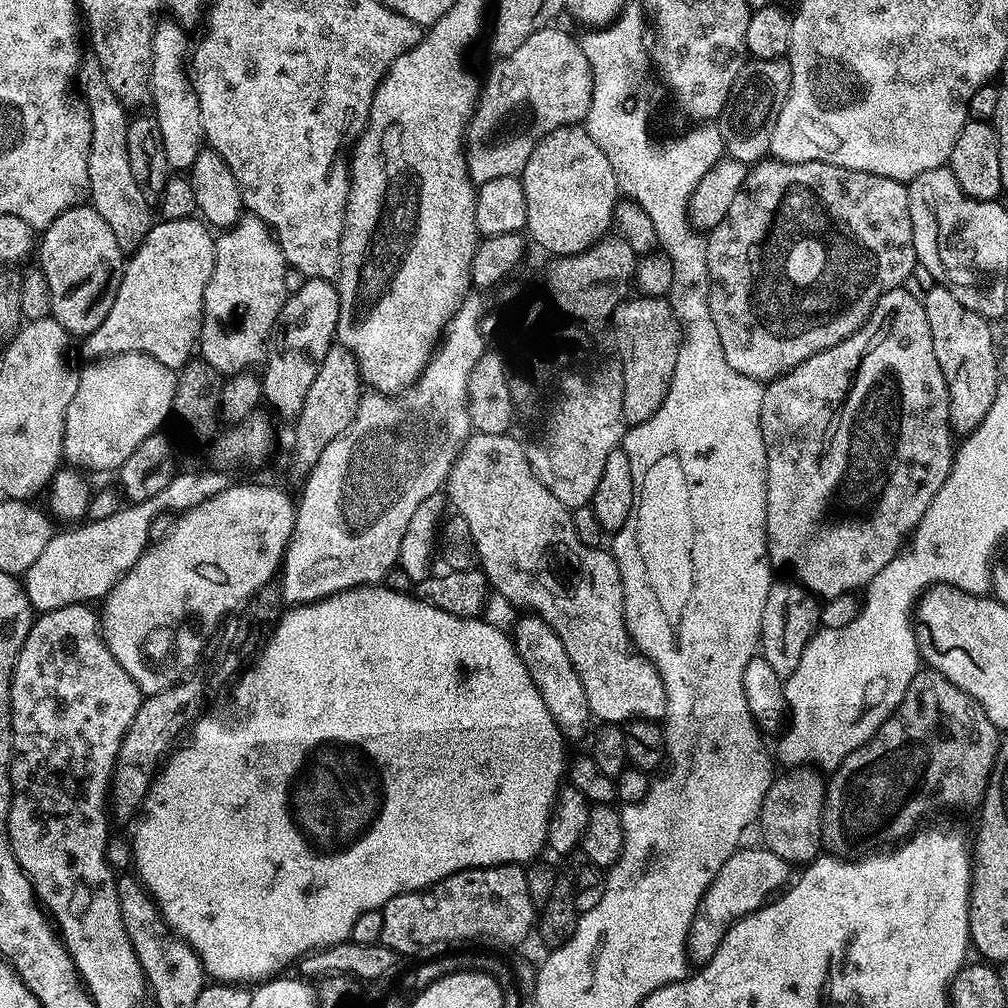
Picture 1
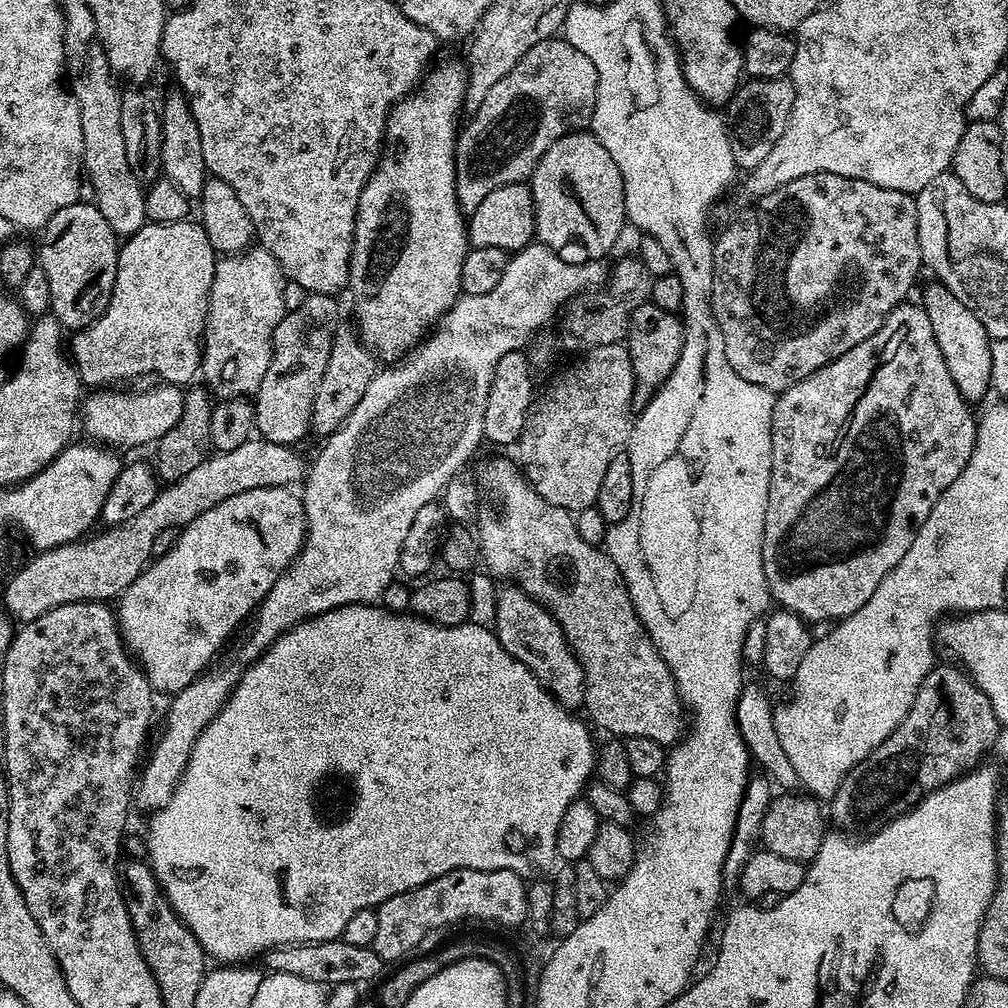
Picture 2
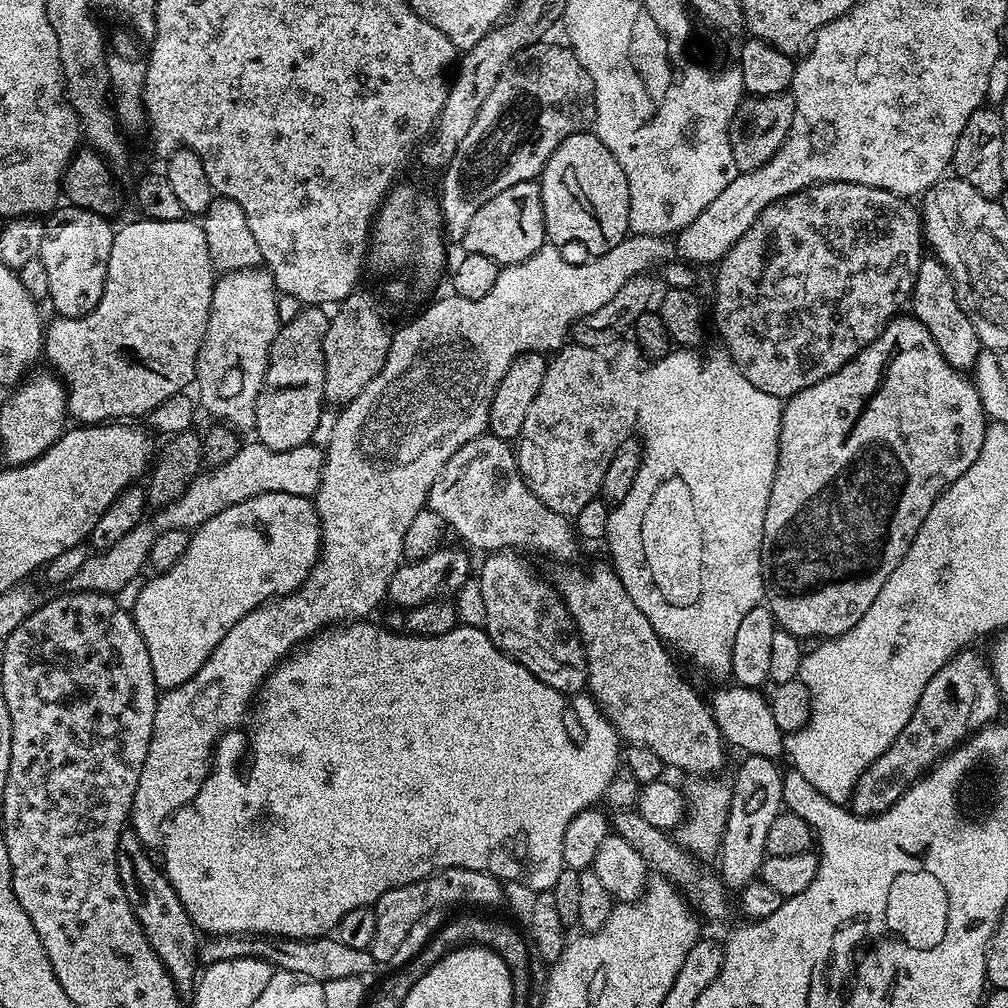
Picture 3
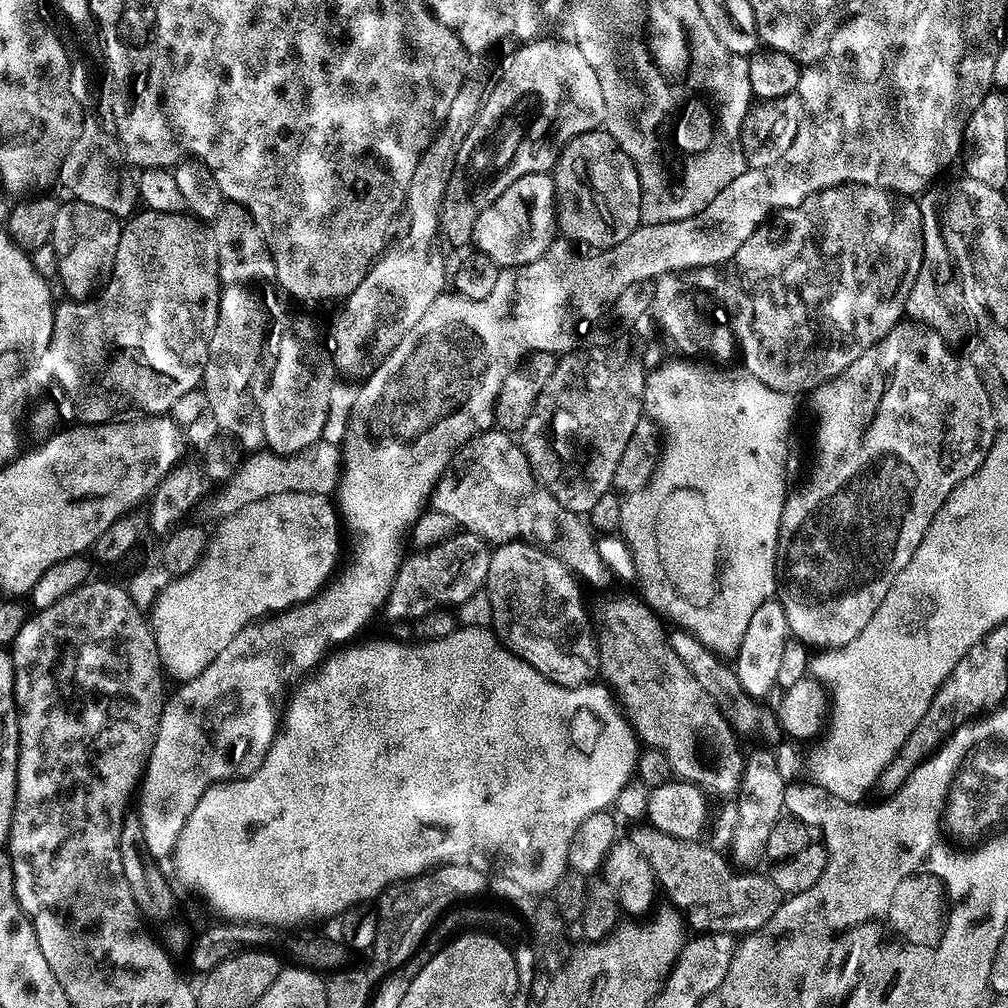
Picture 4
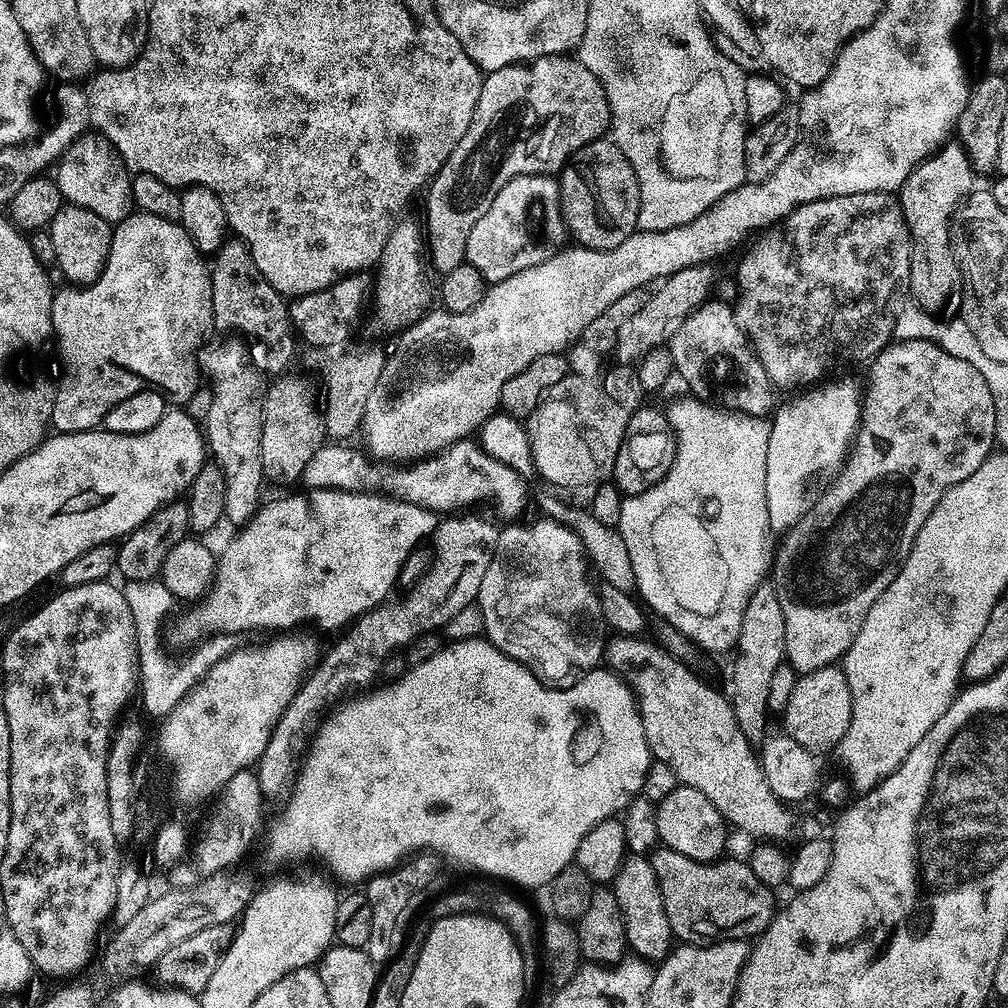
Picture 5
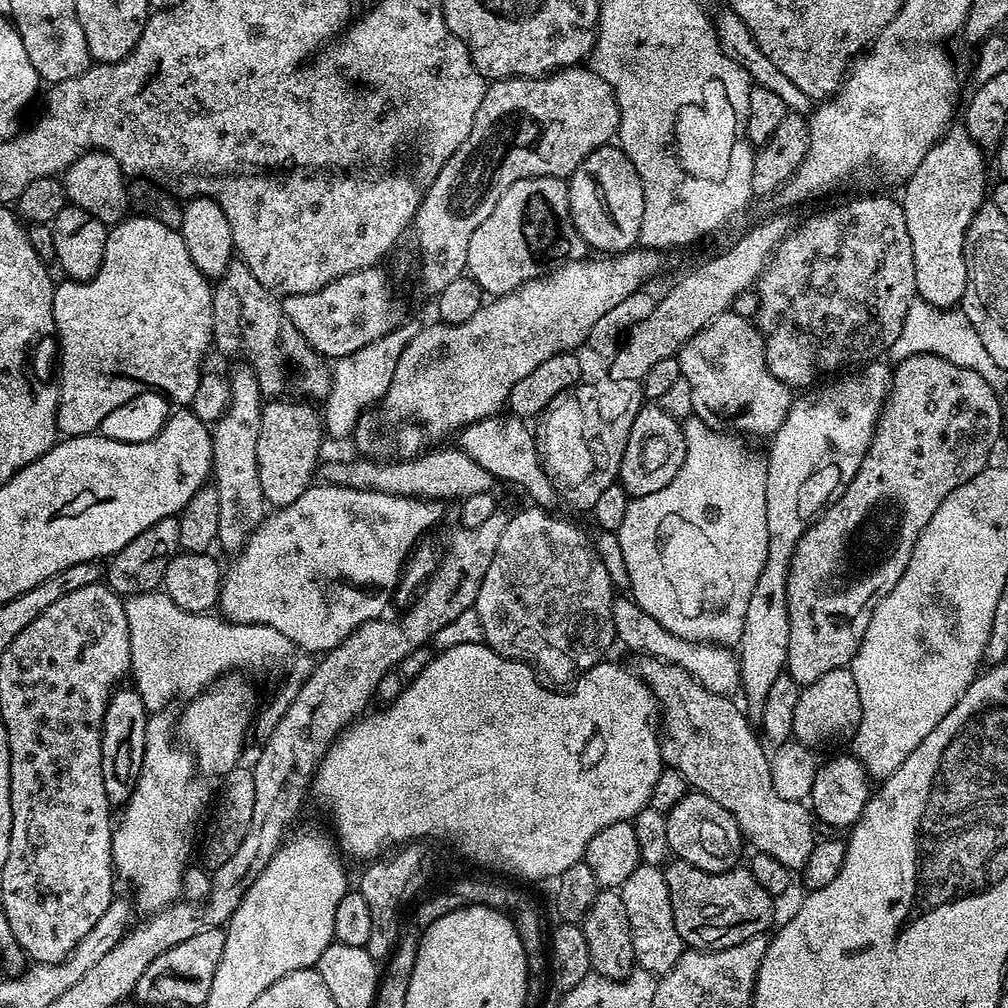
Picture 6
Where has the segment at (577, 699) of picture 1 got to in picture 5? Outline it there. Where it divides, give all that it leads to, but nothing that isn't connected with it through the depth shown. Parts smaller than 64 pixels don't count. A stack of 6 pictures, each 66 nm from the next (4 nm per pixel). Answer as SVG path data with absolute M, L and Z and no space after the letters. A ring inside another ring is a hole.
M538 518L534 524L516 522L499 533L496 537L496 548L492 552L490 566L486 566L486 574L482 578L482 590L478 590L478 605L484 619L483 635L498 650L502 650L510 658L514 658L520 664L528 665L528 668L538 679L553 688L573 688L584 675L593 672L595 668L601 667L604 660L604 649L606 647L606 625L602 614L602 606L596 596L596 588L593 581L588 581L586 567L586 555L580 540L564 525L545 518Z

